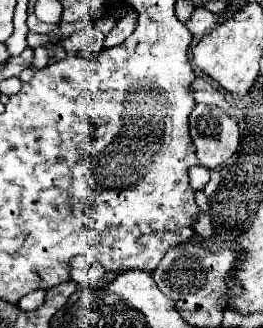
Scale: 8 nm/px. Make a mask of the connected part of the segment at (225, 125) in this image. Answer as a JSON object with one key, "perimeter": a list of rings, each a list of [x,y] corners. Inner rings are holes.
{"perimeter":[[[197,104],[189,118],[191,138],[201,166],[213,170],[239,150],[239,126],[217,106]]]}

